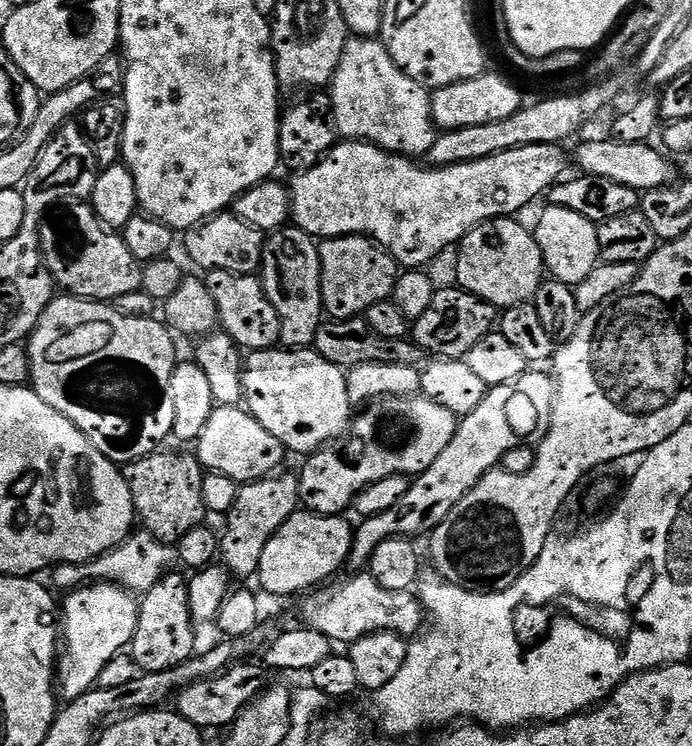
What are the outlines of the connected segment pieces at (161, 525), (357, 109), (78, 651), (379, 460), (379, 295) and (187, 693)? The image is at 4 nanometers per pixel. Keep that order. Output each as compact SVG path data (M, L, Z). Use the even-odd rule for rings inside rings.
M168 451L155 452L127 465L123 469L123 474L132 491L132 501L136 507L139 523L160 540L179 542L186 534L190 534L190 530L201 527L205 523L206 469L191 451Z
M366 36L349 39L330 85L331 92L336 130L345 141L373 144L409 158L427 157L434 146L438 129L432 120L429 89L407 76L379 39Z
M93 582L83 588L69 591L65 596L68 597L62 600L62 655L58 660L58 688L62 696L64 691L63 699L71 702L82 694L93 691L98 684L96 679L107 670L108 663L123 648L125 651L131 645L139 622L140 604L128 589L107 582Z
M423 394L414 396L382 396L378 400L371 401L363 409L364 412L355 417L352 421L351 429L347 436L343 437L339 442L325 444L323 448L318 449L317 452L311 453L307 457L308 460L304 464L304 469L298 472L298 479L300 481L300 503L309 512L317 512L323 516L344 516L345 513L355 505L356 497L359 496L362 490L366 490L370 486L374 486L374 482L382 482L382 478L390 478L391 476L407 476L415 478L420 475L424 469L434 466L435 460L438 459L438 454L442 454L442 450L446 450L446 446L450 446L450 442L456 433L456 425L458 417L450 410L446 410L446 406L438 406L438 402L428 400Z
M337 236L328 238L319 245L320 269L322 270L322 302L325 313L333 321L350 320L363 317L374 306L374 302L382 302L391 297L396 278L398 265L396 259L381 248L375 240L366 236Z
M256 662L233 663L219 676L208 676L205 680L195 680L193 684L181 688L174 700L175 711L179 712L180 716L186 718L186 722L190 722L195 728L201 730L227 729L248 705L253 704L266 691L265 669L259 663L258 665L252 663Z

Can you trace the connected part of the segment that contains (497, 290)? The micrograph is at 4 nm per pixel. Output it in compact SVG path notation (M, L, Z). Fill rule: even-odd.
M516 218L488 220L467 232L458 245L456 284L500 310L529 303L546 276L544 255L535 235L518 221Z

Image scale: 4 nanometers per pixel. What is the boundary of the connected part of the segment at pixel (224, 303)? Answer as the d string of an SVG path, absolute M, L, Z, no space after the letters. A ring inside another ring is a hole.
M209 272L206 283L218 305L220 325L242 350L265 352L280 344L280 319L268 301L264 285L255 275L239 276L233 272Z

